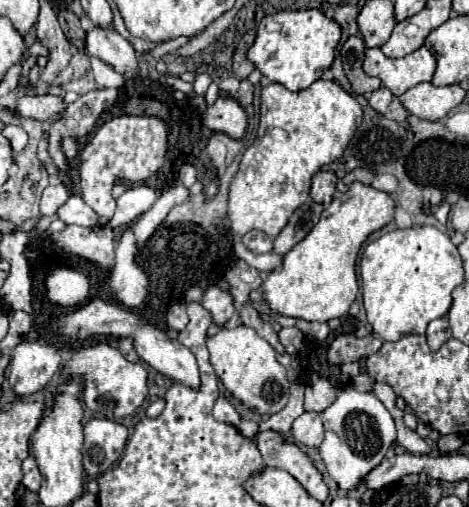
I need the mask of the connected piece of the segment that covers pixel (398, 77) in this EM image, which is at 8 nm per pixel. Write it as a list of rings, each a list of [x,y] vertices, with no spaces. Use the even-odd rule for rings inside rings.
[[[420,46],[412,54],[398,60],[384,56],[380,48],[370,48],[364,56],[364,72],[368,76],[380,78],[382,86],[394,96],[404,94],[408,88],[420,82],[430,82],[434,70],[436,58],[426,46]]]

